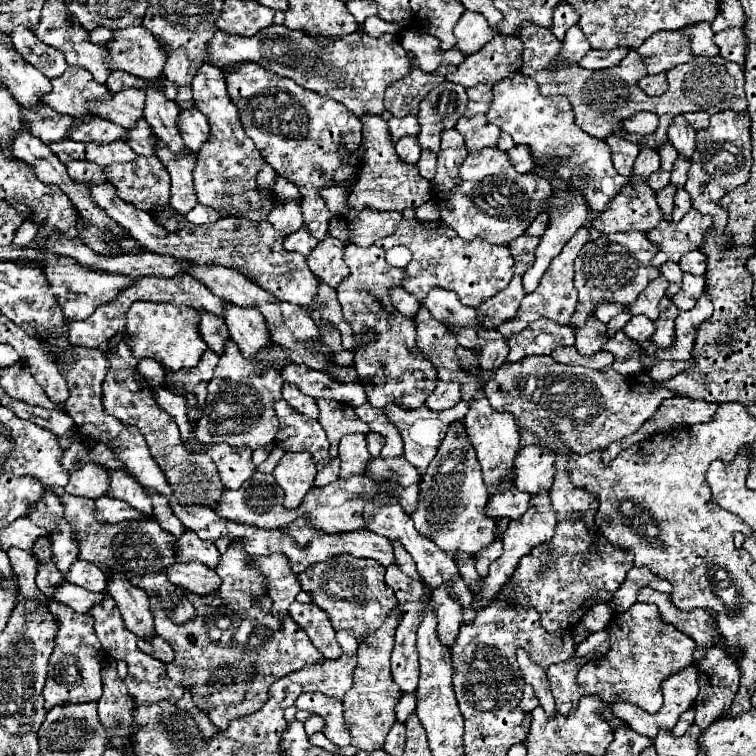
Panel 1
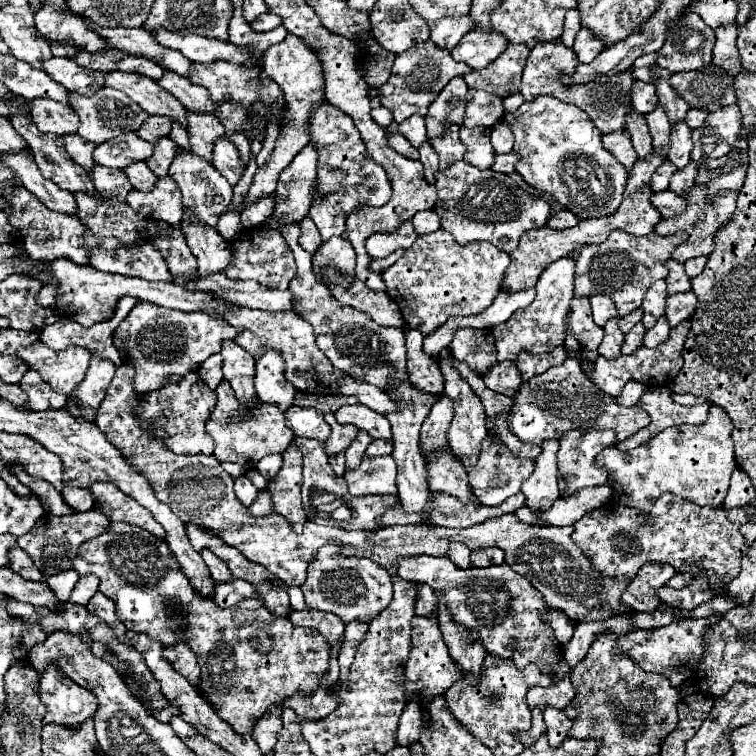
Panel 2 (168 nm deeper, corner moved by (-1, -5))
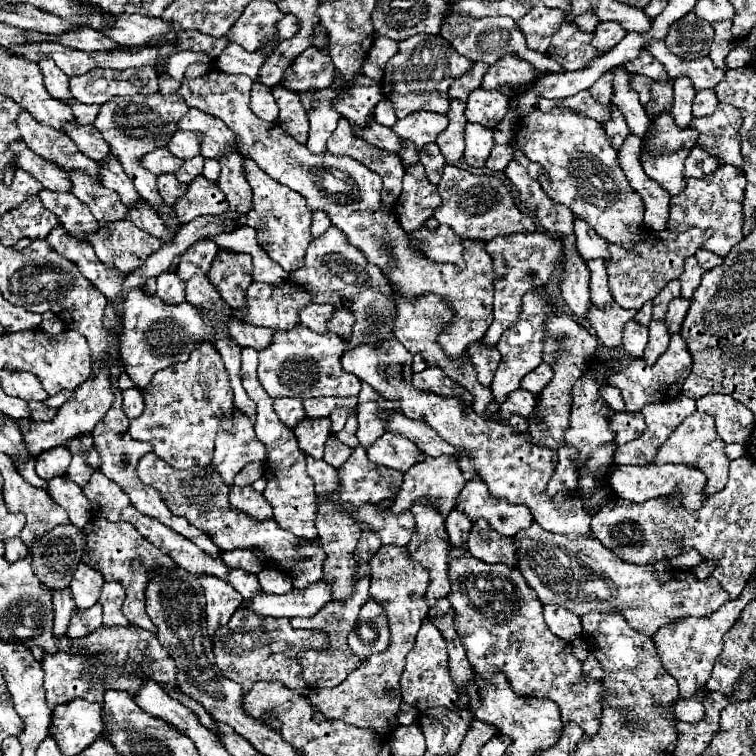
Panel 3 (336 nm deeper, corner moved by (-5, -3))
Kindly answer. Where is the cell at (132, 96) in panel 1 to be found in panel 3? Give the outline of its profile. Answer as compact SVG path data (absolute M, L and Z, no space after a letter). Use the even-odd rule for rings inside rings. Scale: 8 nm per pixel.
M176 131L172 135L172 139L168 141L166 149L180 159L196 157L198 155L198 137L194 137L194 133L190 133L190 131Z

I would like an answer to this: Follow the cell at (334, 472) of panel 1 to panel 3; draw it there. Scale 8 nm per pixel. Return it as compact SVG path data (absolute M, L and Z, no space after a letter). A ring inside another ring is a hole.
M330 437L330 439L326 441L324 461L326 461L328 465L332 465L332 467L342 467L342 465L348 461L350 453L352 453L350 447L346 447L346 445L342 445L340 441L334 441L334 437Z

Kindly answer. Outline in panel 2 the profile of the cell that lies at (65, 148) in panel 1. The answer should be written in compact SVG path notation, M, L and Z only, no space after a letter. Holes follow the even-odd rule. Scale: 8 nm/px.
M96 165L90 173L90 179L96 183L96 189L102 191L104 197L116 197L126 203L126 195L132 191L130 183L126 183L126 175L118 169L108 169L102 165Z

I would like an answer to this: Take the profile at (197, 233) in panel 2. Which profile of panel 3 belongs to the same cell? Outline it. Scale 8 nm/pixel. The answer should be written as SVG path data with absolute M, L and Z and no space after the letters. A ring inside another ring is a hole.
M220 251L208 269L208 279L228 305L242 305L246 287L252 283L252 257Z

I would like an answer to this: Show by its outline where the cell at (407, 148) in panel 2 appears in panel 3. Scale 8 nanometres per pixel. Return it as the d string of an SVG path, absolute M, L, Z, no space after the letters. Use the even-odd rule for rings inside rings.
M370 119L370 125L366 125L368 129L360 129L356 125L352 125L352 127L354 127L354 131L356 131L358 137L362 137L370 145L380 147L380 149L384 149L388 153L398 155L404 149L404 139L402 137L398 137L390 127L384 127L380 123L372 121L372 119Z

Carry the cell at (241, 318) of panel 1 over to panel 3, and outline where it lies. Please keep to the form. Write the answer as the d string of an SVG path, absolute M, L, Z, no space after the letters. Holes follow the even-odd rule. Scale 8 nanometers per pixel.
M274 397L274 411L280 417L280 421L292 429L306 415L304 407L302 407L302 399L294 399L294 397Z

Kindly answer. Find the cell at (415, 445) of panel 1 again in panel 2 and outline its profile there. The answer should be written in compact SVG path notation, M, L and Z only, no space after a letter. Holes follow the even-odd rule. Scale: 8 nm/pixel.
M448 451L434 455L430 463L426 465L428 469L428 481L430 481L430 491L434 493L446 493L462 501L462 505L480 505L478 499L474 499L472 489L468 485L468 471L466 467L454 459Z

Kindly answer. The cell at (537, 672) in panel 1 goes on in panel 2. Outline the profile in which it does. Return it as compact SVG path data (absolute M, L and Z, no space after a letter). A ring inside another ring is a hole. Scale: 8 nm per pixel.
M546 707L544 709L544 723L548 727L546 735L550 741L550 747L560 747L562 741L568 735L568 729L572 727L570 719L564 715L562 709L554 709L554 707Z

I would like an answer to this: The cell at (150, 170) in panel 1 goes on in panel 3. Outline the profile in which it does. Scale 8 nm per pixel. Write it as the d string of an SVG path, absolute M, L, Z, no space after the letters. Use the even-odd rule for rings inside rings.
M196 177L192 183L188 183L186 193L174 203L174 213L176 217L186 223L196 219L198 215L206 213L222 213L226 209L228 201L222 195L222 191L212 183L206 181L206 177Z

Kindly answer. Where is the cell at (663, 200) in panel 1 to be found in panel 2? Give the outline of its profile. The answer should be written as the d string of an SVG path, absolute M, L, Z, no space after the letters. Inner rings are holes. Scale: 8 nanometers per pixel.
M690 161L684 169L678 169L672 175L672 179L670 179L670 191L674 191L674 193L688 191L688 187L694 185L696 175L698 175L698 163L696 161Z

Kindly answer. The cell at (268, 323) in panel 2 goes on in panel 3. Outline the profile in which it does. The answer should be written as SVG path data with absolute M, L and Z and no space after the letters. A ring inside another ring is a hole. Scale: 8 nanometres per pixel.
M294 325L292 329L278 329L272 335L272 343L258 351L258 379L270 397L324 397L340 395L350 397L360 393L360 379L346 373L340 365L342 341L334 333L314 333L304 325Z

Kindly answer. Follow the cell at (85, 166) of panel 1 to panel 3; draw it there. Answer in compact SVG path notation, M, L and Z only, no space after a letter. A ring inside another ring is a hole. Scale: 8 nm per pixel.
M126 219L98 225L98 231L90 233L88 237L96 249L96 255L122 273L130 273L130 269L142 265L144 257L158 251L162 245L158 237L138 229Z

